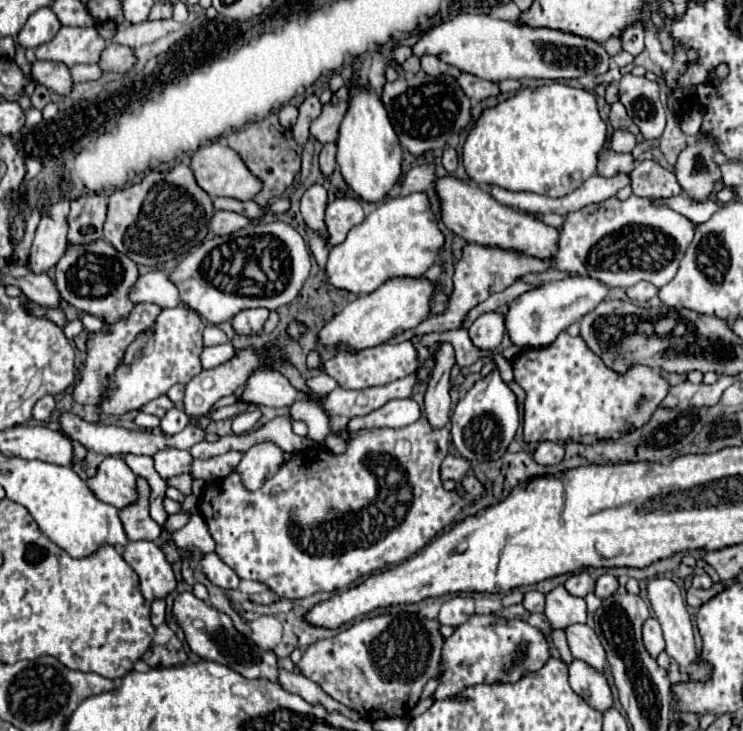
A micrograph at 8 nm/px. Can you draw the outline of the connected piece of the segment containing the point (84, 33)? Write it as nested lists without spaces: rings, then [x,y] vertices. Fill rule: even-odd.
[[[60,27],[56,37],[36,47],[36,59],[48,59],[74,67],[80,63],[98,63],[106,41],[96,27]]]

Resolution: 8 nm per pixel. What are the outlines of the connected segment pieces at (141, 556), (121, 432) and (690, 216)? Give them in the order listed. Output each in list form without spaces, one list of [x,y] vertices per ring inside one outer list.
[[[130,541],[122,549],[124,561],[138,573],[142,595],[150,601],[166,597],[176,587],[176,579],[162,549],[152,541]]]
[[[60,411],[56,421],[60,423],[62,427],[62,433],[66,437],[70,437],[72,441],[78,441],[82,443],[86,449],[92,449],[96,453],[102,453],[102,455],[154,455],[156,451],[164,449],[164,447],[178,447],[178,449],[190,449],[194,443],[206,439],[206,441],[216,441],[218,435],[208,435],[206,431],[198,429],[196,425],[188,425],[182,433],[178,435],[172,435],[172,437],[166,437],[162,433],[154,435],[150,431],[130,431],[130,429],[124,429],[124,427],[114,427],[114,425],[100,425],[100,423],[90,423],[90,421],[84,421],[82,417],[78,417],[76,413],[72,411]]]
[[[682,195],[668,197],[668,199],[660,197],[660,199],[654,201],[654,205],[668,205],[676,213],[682,213],[694,227],[706,223],[712,217],[712,213],[716,213],[718,209],[722,209],[722,205],[714,197],[708,199],[708,201],[704,201],[704,203],[694,203],[694,201],[690,201],[690,199],[682,197]]]

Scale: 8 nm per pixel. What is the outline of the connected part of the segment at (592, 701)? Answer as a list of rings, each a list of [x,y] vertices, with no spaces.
[[[572,661],[570,671],[570,687],[596,711],[606,713],[614,705],[608,681],[602,673],[588,667],[584,661]]]

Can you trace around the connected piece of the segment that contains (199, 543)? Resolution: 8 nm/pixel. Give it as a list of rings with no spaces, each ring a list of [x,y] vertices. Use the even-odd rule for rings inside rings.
[[[194,513],[190,517],[190,521],[178,529],[178,531],[172,531],[170,533],[174,543],[182,549],[182,547],[188,547],[188,545],[194,545],[198,547],[202,553],[208,553],[208,551],[214,551],[214,541],[208,533],[208,527],[204,523],[204,517],[200,513]]]

